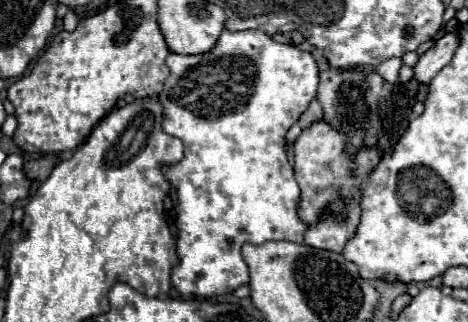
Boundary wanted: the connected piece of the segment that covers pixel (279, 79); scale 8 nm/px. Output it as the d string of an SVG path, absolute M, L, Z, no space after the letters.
M248 29L248 31L222 31L216 45L208 51L208 53L200 53L200 55L178 55L178 53L170 53L166 57L166 65L170 69L170 77L164 81L164 89L158 95L162 109L164 109L164 119L162 119L162 129L168 135L174 135L182 141L184 145L184 157L178 163L172 165L162 165L162 173L166 177L166 181L176 189L180 189L180 205L174 207L176 213L176 227L178 227L178 239L176 239L176 253L178 253L178 263L172 267L172 275L170 281L176 287L178 293L186 295L186 297L218 297L218 295L226 295L232 293L236 287L246 285L248 283L248 265L242 259L242 245L244 243L266 243L266 241L294 241L294 243L302 243L304 241L304 229L306 225L302 223L302 219L298 217L298 199L300 199L300 187L294 179L294 171L292 165L286 159L286 133L288 129L300 119L300 115L308 109L310 101L316 99L316 89L318 89L318 65L316 59L308 53L298 49L296 45L290 43L276 43L272 37L268 37L264 31L260 29Z

